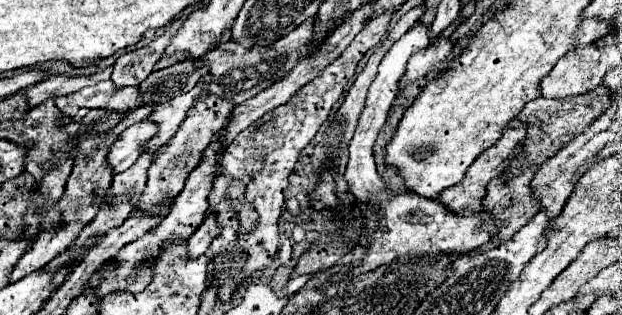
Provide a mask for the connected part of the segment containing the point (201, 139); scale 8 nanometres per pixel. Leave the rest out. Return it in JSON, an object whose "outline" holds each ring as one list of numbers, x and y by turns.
{"outline":[[203,91,197,97,195,105,189,109,185,121,181,123,177,135,173,135,169,139,169,143,165,143,165,147,159,147,151,167,147,169,147,187,145,187,143,195,139,197,139,201,135,203,135,211,145,211,149,215,159,215,163,201,167,197,173,199,183,189,189,173,197,167,197,163,201,163,203,149,213,139,213,135,223,127,223,123,227,121,227,117,231,113,231,107,233,107,233,103,217,99,209,91]]}

